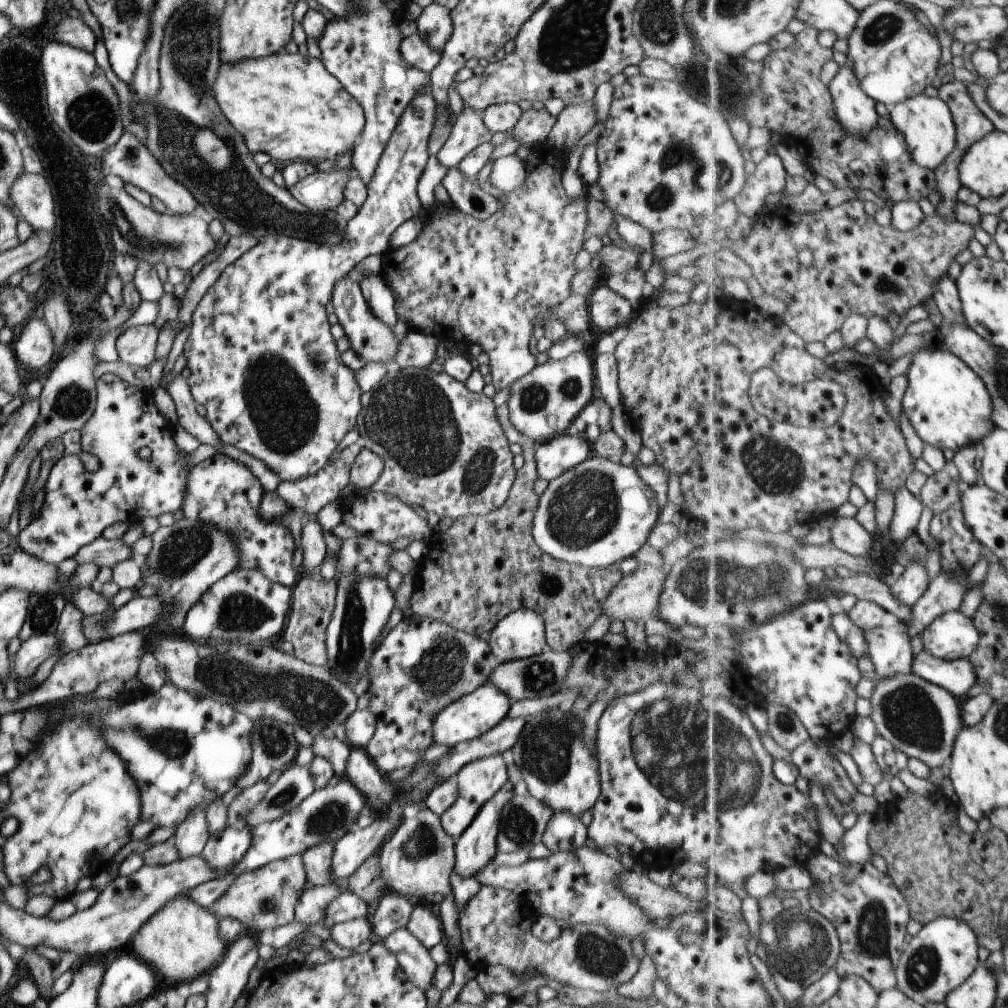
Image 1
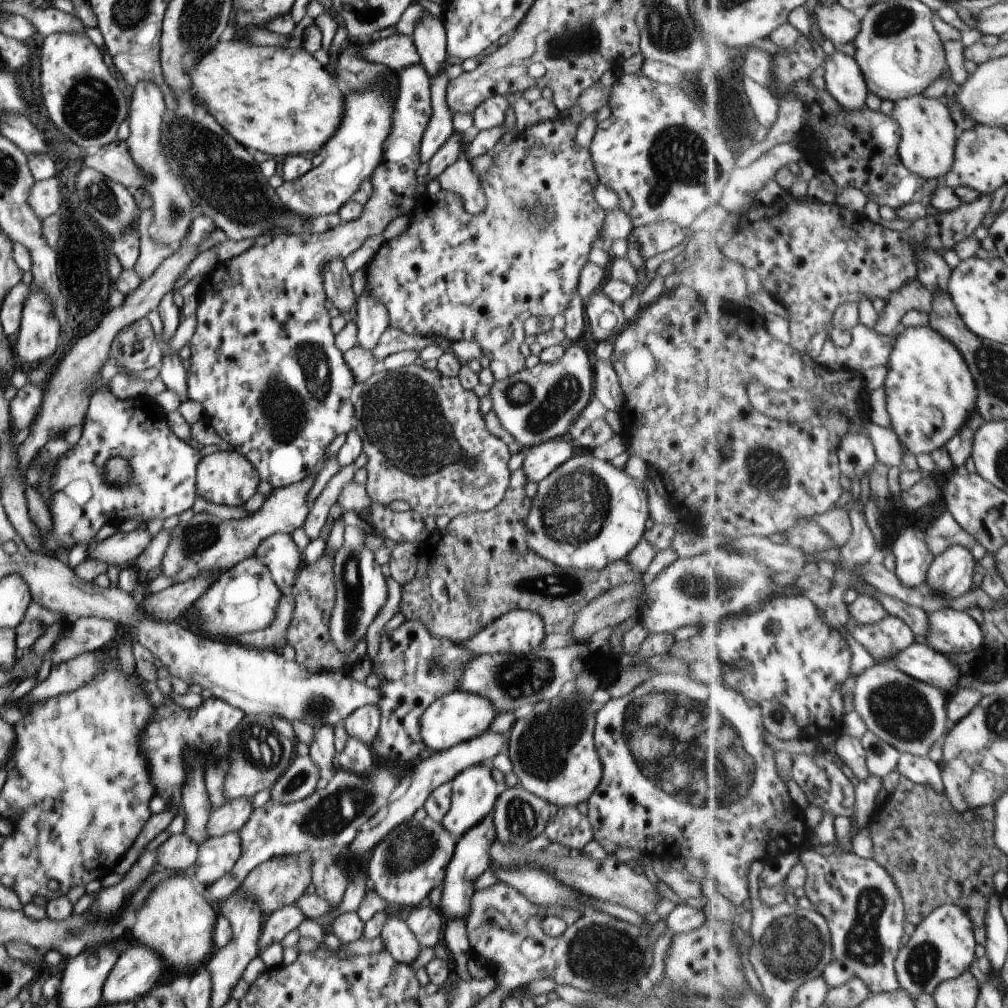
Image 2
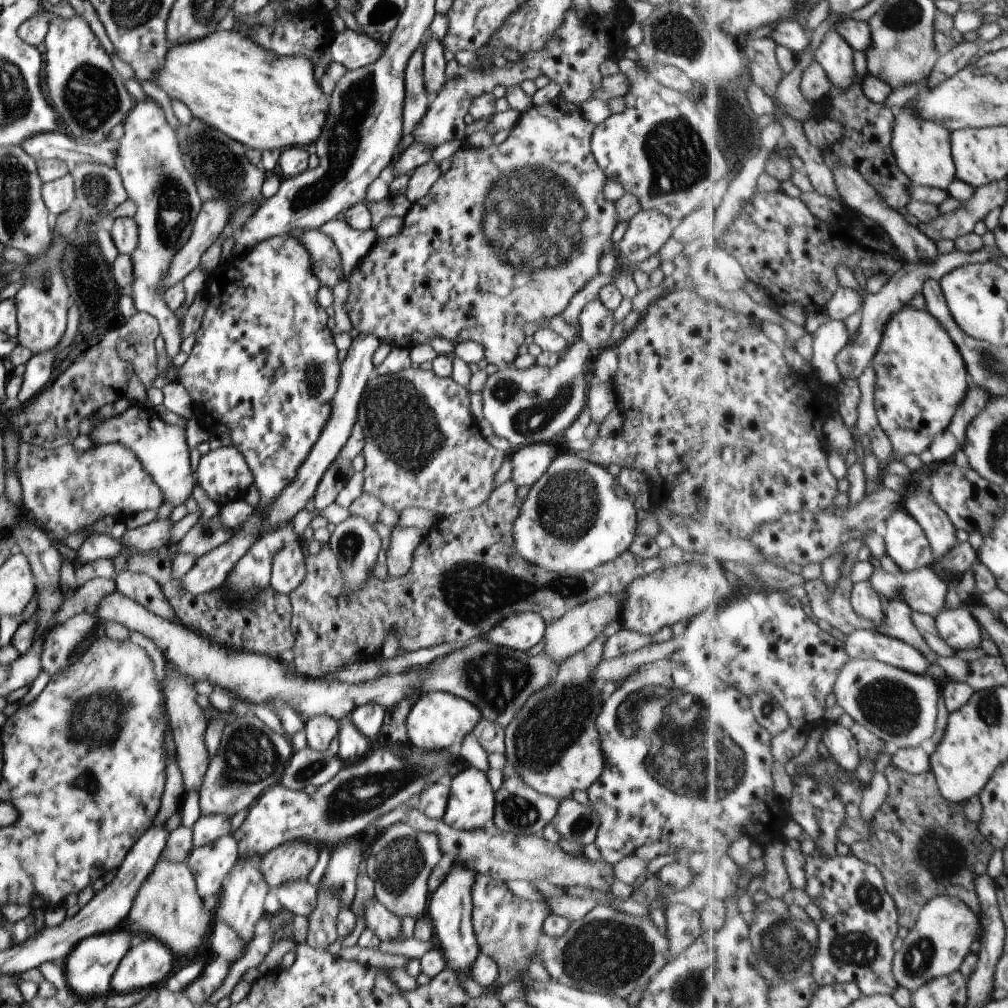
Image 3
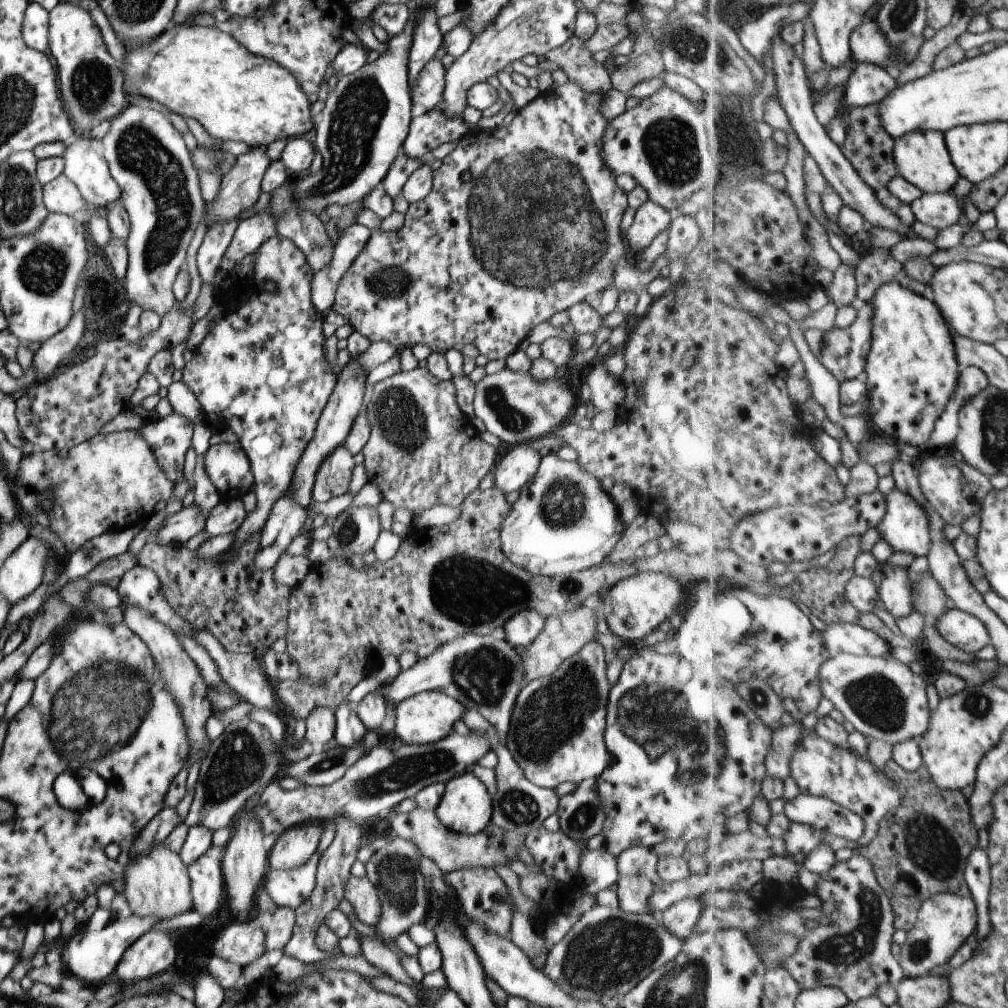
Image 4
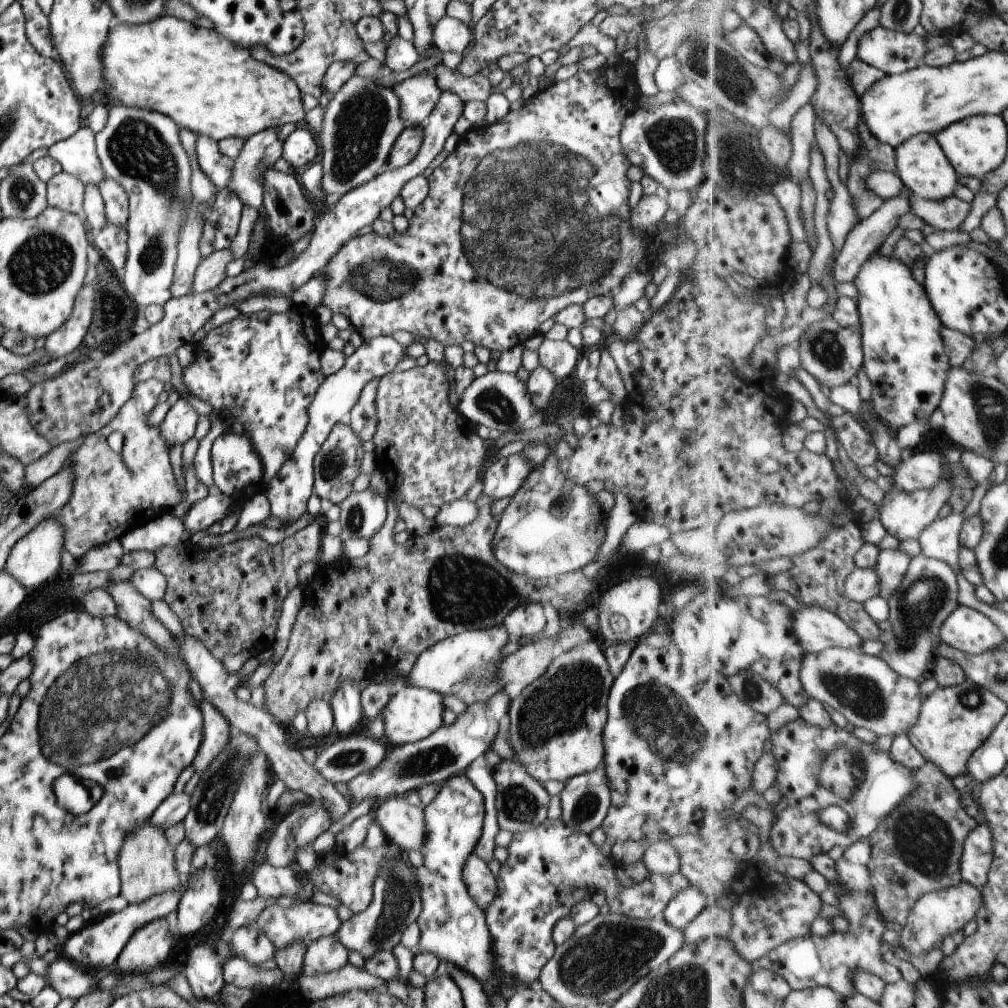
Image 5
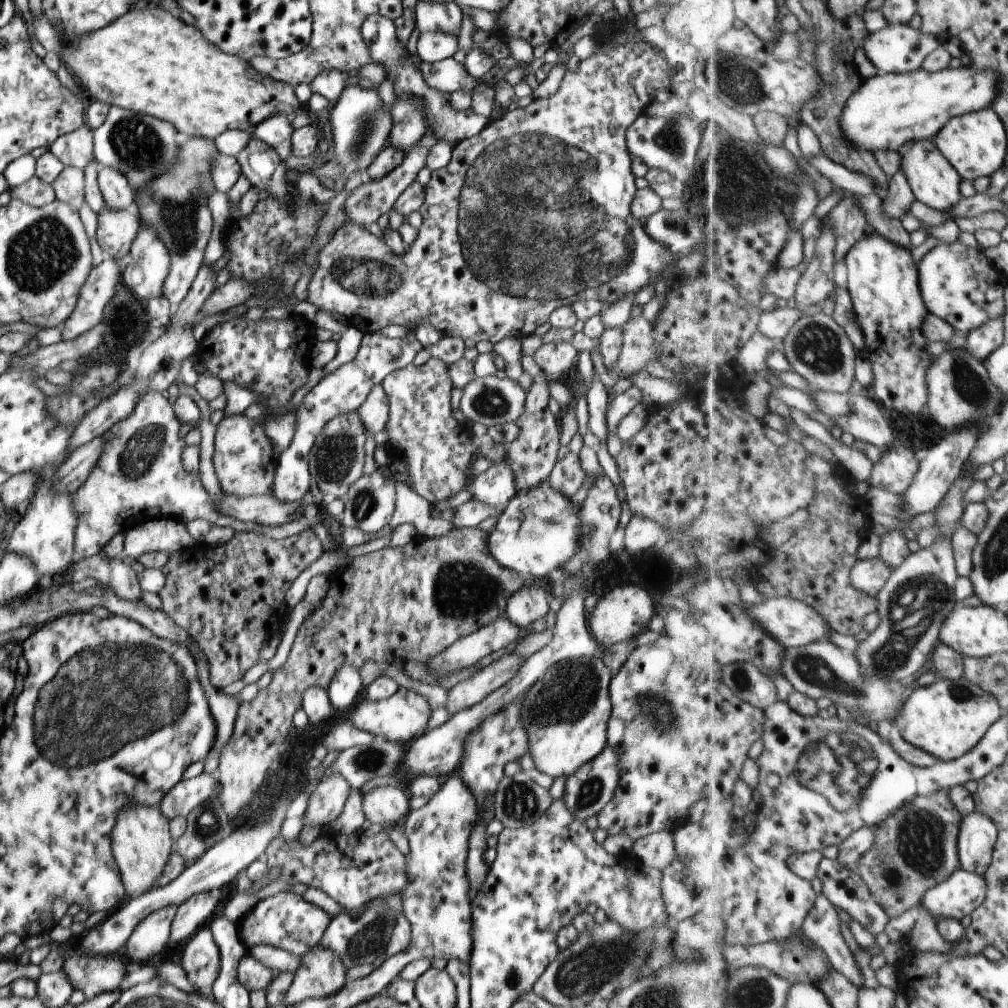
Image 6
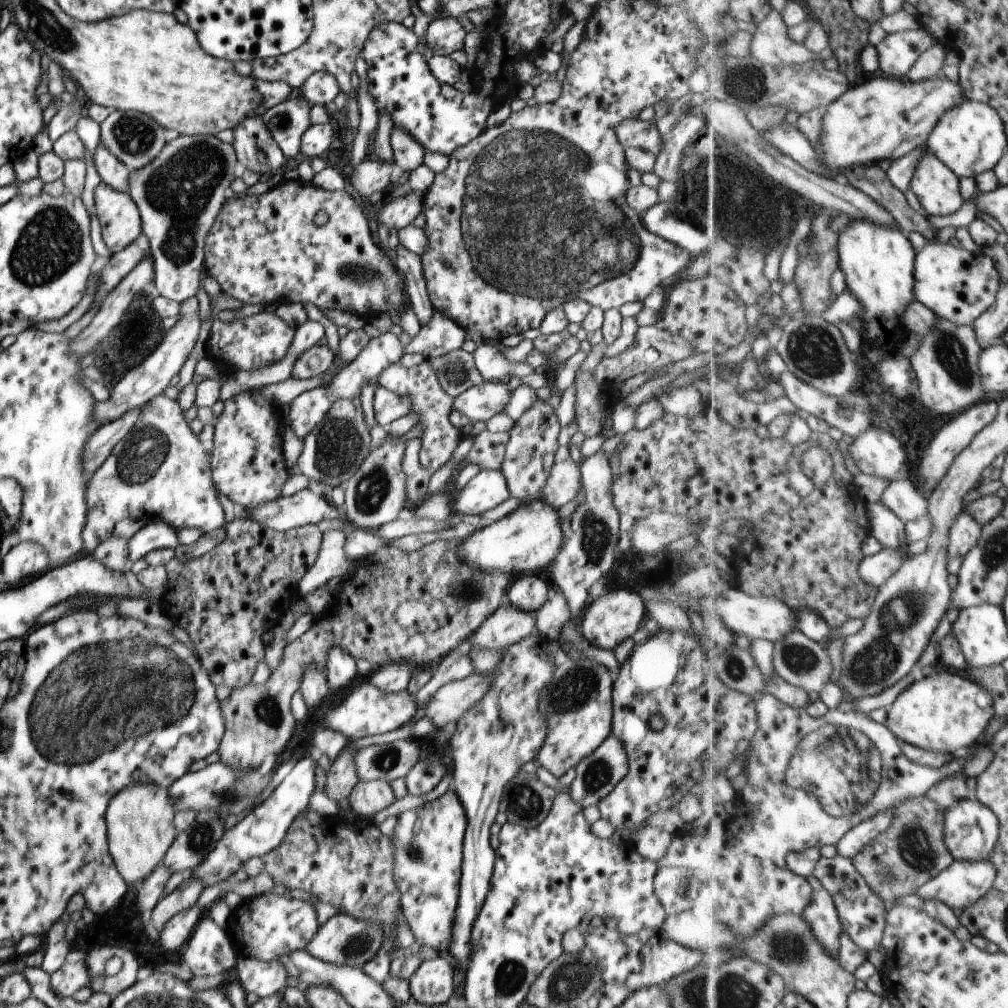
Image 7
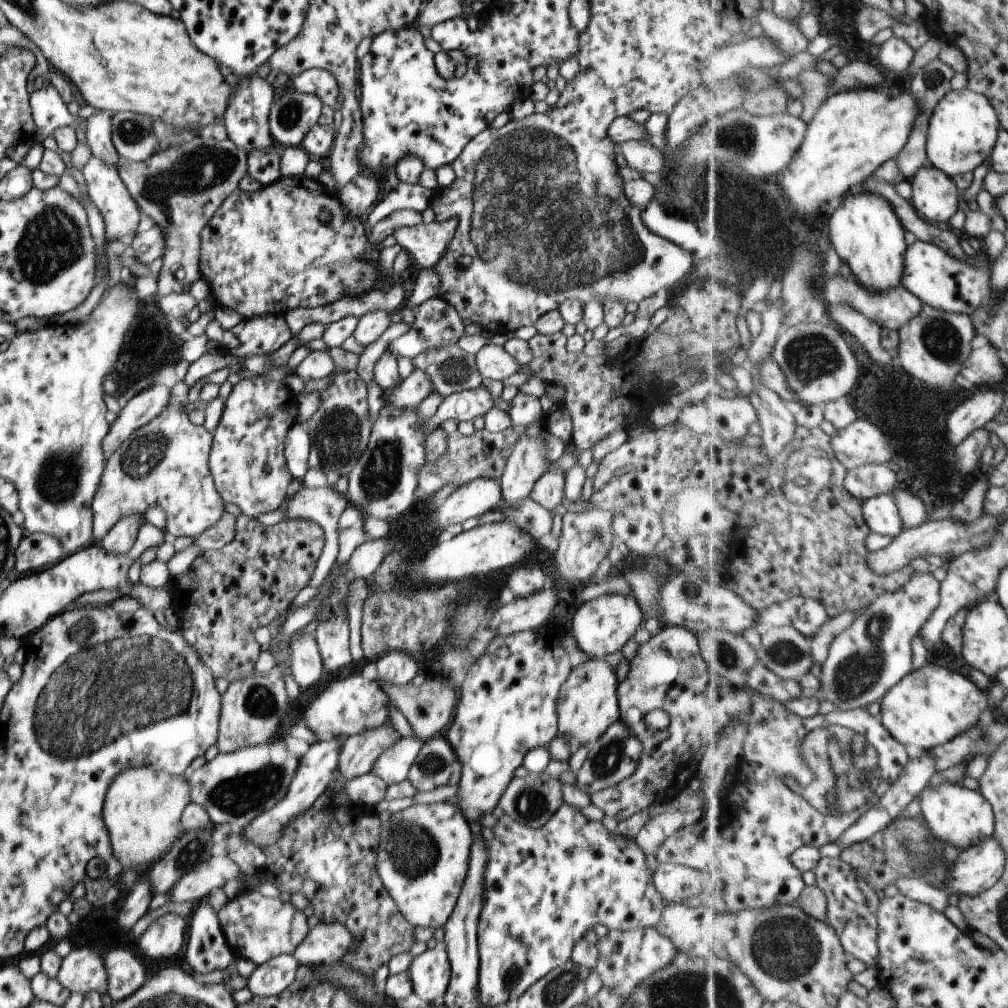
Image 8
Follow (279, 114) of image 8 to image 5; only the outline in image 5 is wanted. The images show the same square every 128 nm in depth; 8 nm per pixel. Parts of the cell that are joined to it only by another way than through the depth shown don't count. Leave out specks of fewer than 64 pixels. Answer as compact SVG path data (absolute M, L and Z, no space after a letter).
M270 128L253 134L245 140L237 158L233 160L231 180L225 190L233 192L242 205L255 208L258 218L263 217L262 184L263 171L281 158L282 142L279 129Z

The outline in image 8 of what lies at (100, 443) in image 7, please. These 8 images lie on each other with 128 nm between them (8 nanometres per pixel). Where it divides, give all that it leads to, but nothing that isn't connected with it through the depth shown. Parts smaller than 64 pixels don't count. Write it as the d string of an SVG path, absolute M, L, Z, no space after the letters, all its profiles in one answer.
M157 383L151 388L139 389L135 394L127 395L121 401L116 418L101 440L103 458L107 458L134 430L147 424L165 408L169 400L169 388Z

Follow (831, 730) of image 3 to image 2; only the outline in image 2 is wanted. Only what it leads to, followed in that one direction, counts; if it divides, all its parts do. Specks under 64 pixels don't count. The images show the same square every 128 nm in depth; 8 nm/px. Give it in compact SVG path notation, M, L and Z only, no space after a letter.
M840 736L834 744L834 750L859 781L869 780L873 776L867 764L867 752L862 739Z

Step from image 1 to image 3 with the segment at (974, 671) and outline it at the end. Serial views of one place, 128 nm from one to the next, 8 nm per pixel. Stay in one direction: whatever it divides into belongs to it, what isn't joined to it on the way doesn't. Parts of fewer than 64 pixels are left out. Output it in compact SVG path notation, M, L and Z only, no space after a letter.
M855 630L846 635L844 644L852 658L878 660L923 676L927 676L925 671L929 665L934 664L911 644L874 630Z

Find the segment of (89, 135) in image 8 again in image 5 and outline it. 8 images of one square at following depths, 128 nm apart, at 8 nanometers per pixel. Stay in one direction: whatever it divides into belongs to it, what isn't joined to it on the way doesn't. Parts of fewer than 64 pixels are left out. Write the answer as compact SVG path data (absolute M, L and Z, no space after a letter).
M105 176L97 188L103 201L106 222L125 228L128 219L128 202L123 188L116 180Z

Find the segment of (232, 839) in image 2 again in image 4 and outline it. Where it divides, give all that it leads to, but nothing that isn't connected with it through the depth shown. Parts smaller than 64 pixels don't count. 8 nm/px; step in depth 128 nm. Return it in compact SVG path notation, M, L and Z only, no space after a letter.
M225 845L210 846L187 866L191 888L191 911L199 916L209 916L221 902L224 884L222 883L221 858Z

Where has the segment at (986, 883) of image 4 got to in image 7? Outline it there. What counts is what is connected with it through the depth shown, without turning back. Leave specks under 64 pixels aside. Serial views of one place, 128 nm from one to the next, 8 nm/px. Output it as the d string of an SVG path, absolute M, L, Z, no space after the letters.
M973 795L960 800L957 806L945 812L945 842L956 860L981 862L990 858L1000 837L1000 822L989 806L979 802Z

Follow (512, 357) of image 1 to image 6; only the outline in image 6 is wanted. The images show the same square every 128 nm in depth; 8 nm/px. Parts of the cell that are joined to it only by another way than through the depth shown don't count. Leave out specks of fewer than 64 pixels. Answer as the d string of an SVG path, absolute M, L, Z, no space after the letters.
M620 20L612 23L611 27L606 27L603 23L601 23L594 32L595 33L592 37L597 47L594 55L589 56L589 58L585 58L585 60L579 61L577 64L577 69L573 70L573 72L569 72L569 70L565 69L561 84L559 84L559 88L557 88L557 92L555 92L555 94L547 96L547 98L533 98L531 103L525 107L517 107L512 105L510 108L503 111L499 117L489 120L488 123L477 134L470 136L469 138L463 138L463 140L460 140L458 143L455 143L452 146L449 162L447 162L443 168L430 172L429 180L424 186L423 204L421 204L419 210L420 215L422 216L421 225L416 230L417 236L415 236L415 240L413 240L409 246L405 247L405 252L403 252L401 256L393 254L393 252L389 250L386 242L379 241L377 237L369 233L365 227L359 226L359 224L355 224L355 222L345 222L344 217L342 216L341 207L336 219L336 228L331 234L331 238L329 238L329 241L327 244L325 244L325 246L321 246L321 248L319 248L317 268L313 270L313 276L311 276L309 284L307 284L307 301L317 306L317 308L320 310L340 314L340 316L343 316L343 318L347 320L349 325L354 326L363 334L378 333L379 330L385 326L389 326L390 324L401 326L408 325L410 326L408 328L414 329L417 328L421 322L429 322L429 324L431 324L431 328L433 328L433 330L437 330L437 332L439 332L439 334L442 336L451 336L451 338L456 338L462 341L469 340L469 338L471 338L473 342L487 340L487 342L494 345L495 343L501 342L501 340L504 338L522 339L525 338L525 336L531 335L537 326L547 321L547 317L549 314L551 314L551 311L555 310L555 308L561 305L570 305L575 301L593 298L595 300L599 300L599 302L604 305L602 308L603 310L607 304L611 304L611 302L615 302L615 300L619 300L619 298L623 298L623 296L627 296L627 294L635 294L638 290L641 290L643 286L647 286L647 284L654 284L656 279L659 278L659 274L663 274L663 270L665 270L665 268L667 268L667 266L673 262L673 258L671 258L671 252L669 252L667 248L657 244L657 242L653 242L653 240L651 240L651 238L645 234L642 227L642 222L631 216L629 204L631 204L631 199L633 198L635 192L635 186L633 185L634 176L631 174L631 160L630 154L626 148L624 132L625 129L635 120L635 118L639 116L639 114L644 113L644 109L654 100L653 96L655 96L655 92L659 92L659 90L663 89L670 90L672 88L673 85L671 85L671 82L669 82L669 66L667 66L665 55L657 47L654 48L653 45L643 42L643 40L637 40L637 28L633 27L627 30L627 28L622 27Z

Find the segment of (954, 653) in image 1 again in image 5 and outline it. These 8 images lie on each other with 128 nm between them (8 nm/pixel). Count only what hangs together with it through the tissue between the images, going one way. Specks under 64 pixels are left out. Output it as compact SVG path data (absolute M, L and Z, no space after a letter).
M960 606L947 618L940 638L942 644L971 655L993 651L1007 640L1003 630L989 616L966 606Z

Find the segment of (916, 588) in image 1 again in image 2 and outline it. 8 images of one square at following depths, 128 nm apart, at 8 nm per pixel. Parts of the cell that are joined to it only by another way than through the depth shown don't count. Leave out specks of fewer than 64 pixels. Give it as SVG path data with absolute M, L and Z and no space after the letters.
M915 526L903 528L891 550L896 559L895 571L903 586L909 586L909 588L923 586L926 583L929 568L935 560L935 556L927 546L925 533Z

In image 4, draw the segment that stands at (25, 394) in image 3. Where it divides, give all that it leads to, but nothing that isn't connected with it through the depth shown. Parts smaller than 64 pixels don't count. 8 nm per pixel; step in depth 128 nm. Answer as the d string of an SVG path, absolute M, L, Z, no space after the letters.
M83 307L70 316L67 326L57 334L43 341L37 351L32 354L31 366L35 371L35 381L45 380L57 366L63 362L73 348L79 344L85 330Z

